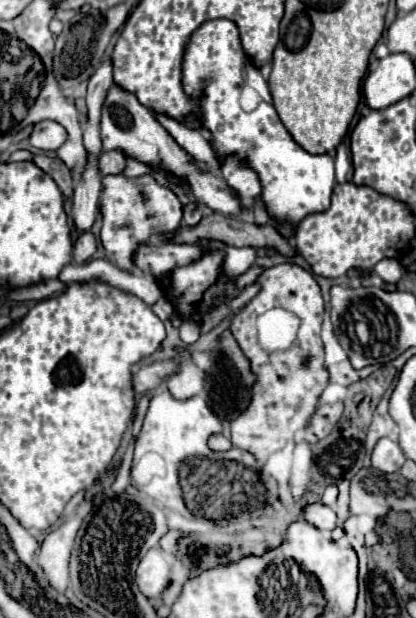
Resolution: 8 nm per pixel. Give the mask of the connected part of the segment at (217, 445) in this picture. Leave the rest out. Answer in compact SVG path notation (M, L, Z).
M214 434L208 440L208 448L210 450L230 450L232 448L232 442L228 438L224 438L222 434Z

